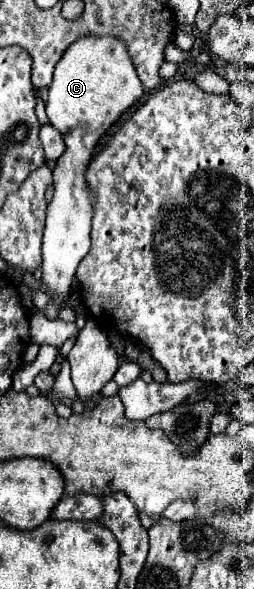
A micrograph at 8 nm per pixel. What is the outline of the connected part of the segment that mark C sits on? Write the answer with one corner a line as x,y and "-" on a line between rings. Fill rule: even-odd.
86,36
80,38
62,60
56,64
54,80
48,90
46,112
50,124
62,132
66,152
58,158
52,170
54,194
46,210
46,230
42,240
42,282
58,294
50,304
64,306
62,296
70,292
70,282
80,260
90,250
90,228
94,212
94,194
86,182
88,164
96,152
100,138
110,126
144,94
142,82
132,66
128,50
112,36

